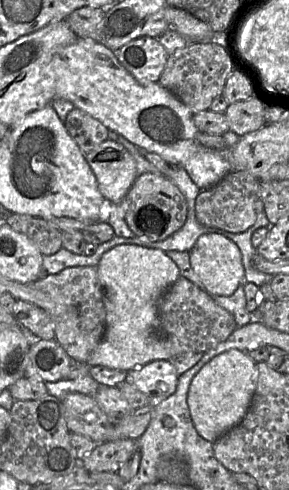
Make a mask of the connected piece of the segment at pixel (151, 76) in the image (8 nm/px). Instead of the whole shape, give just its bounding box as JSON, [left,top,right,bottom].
[114,36,168,84]

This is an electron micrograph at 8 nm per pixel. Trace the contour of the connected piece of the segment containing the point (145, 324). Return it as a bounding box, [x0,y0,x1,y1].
[86,244,180,371]

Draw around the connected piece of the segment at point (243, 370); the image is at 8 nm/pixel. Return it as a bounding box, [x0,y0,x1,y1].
[187,349,257,443]

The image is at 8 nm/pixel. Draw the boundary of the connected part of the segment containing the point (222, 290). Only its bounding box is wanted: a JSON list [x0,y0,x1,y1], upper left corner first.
[189,235,245,296]

